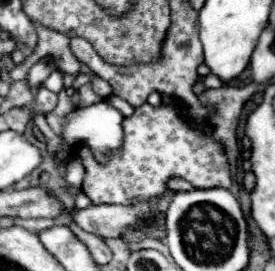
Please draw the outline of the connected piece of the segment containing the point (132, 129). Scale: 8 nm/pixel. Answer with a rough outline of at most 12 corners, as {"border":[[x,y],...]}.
{"border":[[144,103],[106,165],[76,151],[92,205],[160,197],[172,177],[232,185],[222,147],[180,107]]}

